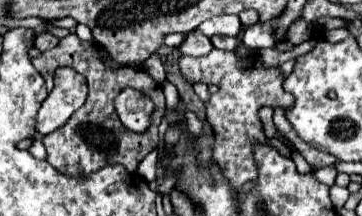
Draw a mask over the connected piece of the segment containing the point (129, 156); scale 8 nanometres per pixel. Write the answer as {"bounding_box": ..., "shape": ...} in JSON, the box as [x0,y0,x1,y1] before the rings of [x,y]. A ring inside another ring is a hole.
{"bounding_box":[33,33,165,177],"shape":[[[69,33],[67,37],[63,37],[59,41],[59,45],[55,49],[45,51],[39,59],[33,59],[33,65],[43,75],[47,89],[53,89],[53,71],[59,65],[71,67],[77,73],[81,73],[83,77],[87,77],[89,97],[87,97],[85,105],[81,109],[77,109],[63,127],[59,127],[57,131],[53,131],[51,135],[47,135],[43,139],[45,147],[47,147],[47,163],[51,163],[55,169],[59,169],[59,173],[63,173],[67,177],[87,177],[89,173],[103,169],[107,165],[123,165],[129,173],[135,173],[137,165],[143,161],[143,157],[147,153],[151,153],[151,149],[159,143],[157,127],[165,113],[165,97],[161,91],[161,85],[141,67],[113,69],[113,67],[109,67],[107,59],[109,59],[109,53],[103,45],[81,41],[75,33]],[[127,87],[143,91],[155,103],[155,111],[151,113],[151,127],[145,133],[133,133],[133,131],[125,129],[117,117],[113,101],[115,101],[117,93]]]}

